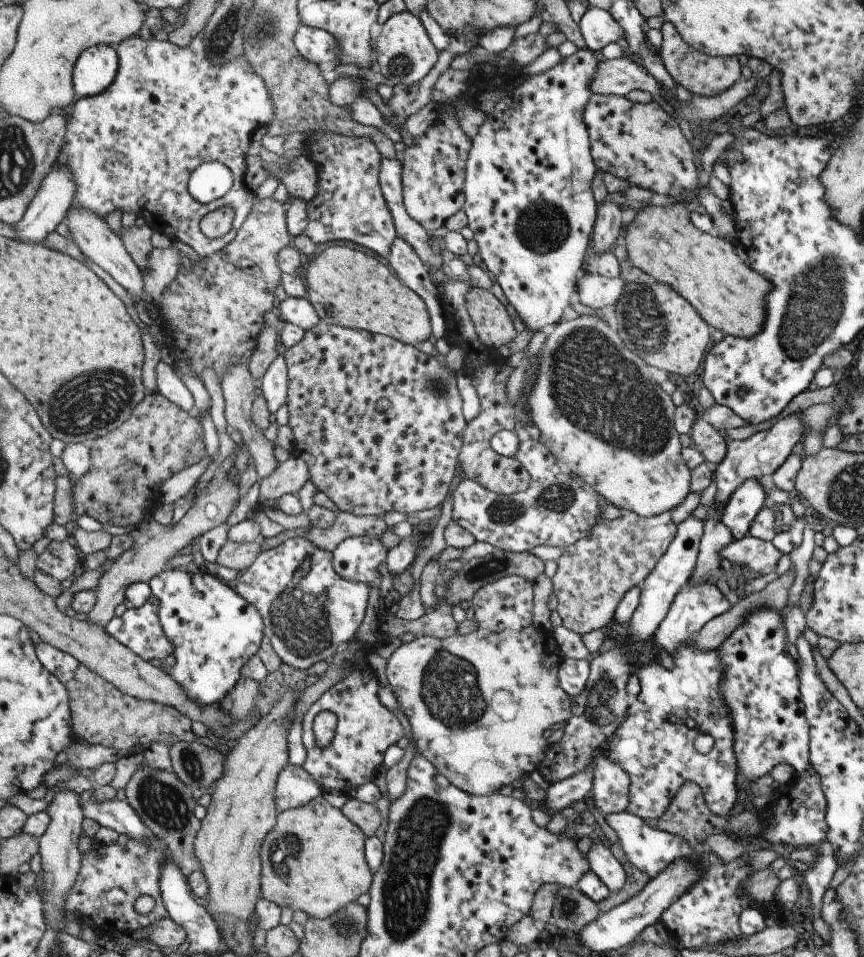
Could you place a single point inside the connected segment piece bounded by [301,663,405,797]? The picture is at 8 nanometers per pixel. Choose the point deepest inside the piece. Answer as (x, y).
(366, 729)

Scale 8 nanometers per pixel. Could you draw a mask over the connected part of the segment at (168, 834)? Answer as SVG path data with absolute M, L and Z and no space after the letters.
M146 761L124 786L125 800L136 809L149 830L165 842L171 858L179 864L187 878L202 870L196 855L196 838L202 829L202 820L195 816L197 802L191 789L175 773L152 769Z

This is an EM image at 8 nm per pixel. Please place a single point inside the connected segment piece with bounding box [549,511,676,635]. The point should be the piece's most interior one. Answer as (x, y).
(592, 575)

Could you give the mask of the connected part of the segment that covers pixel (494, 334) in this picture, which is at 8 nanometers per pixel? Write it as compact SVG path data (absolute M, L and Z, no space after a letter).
M469 288L469 316L477 324L479 342L486 348L496 350L513 340L515 330L507 316L505 306L487 289Z

